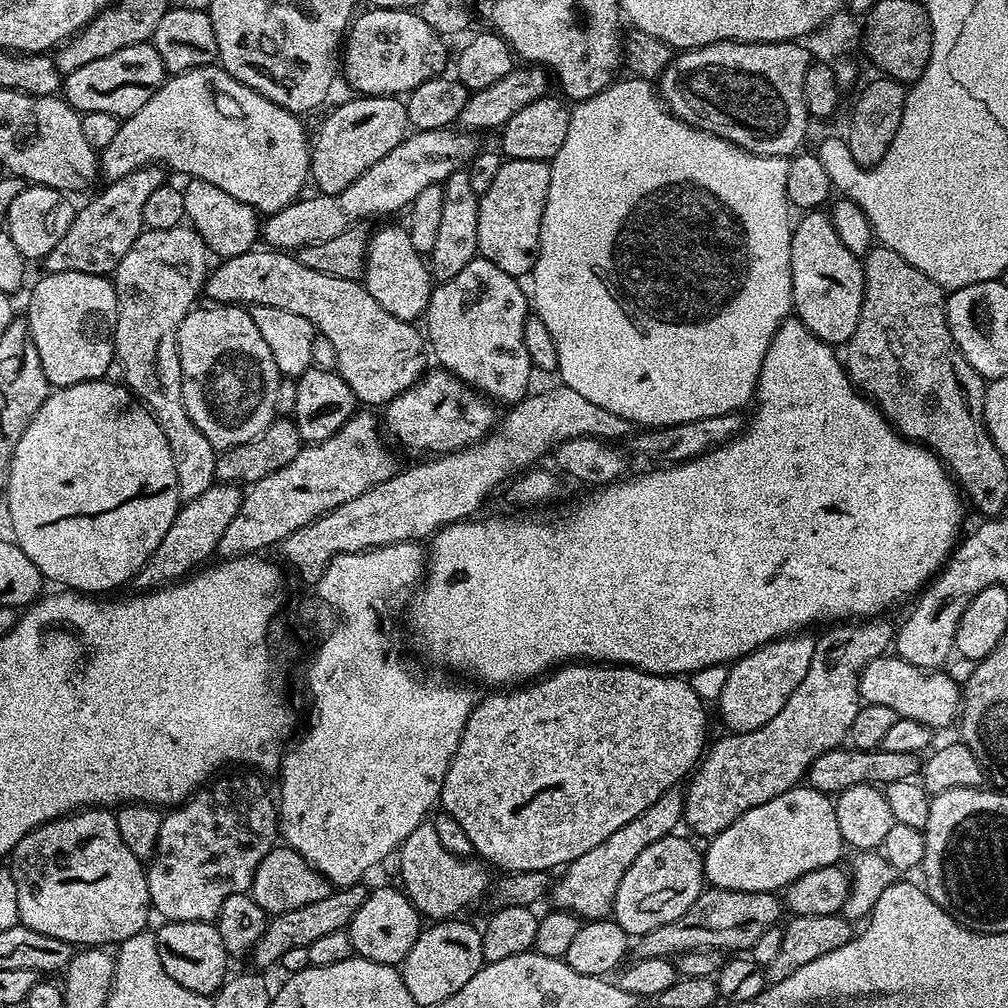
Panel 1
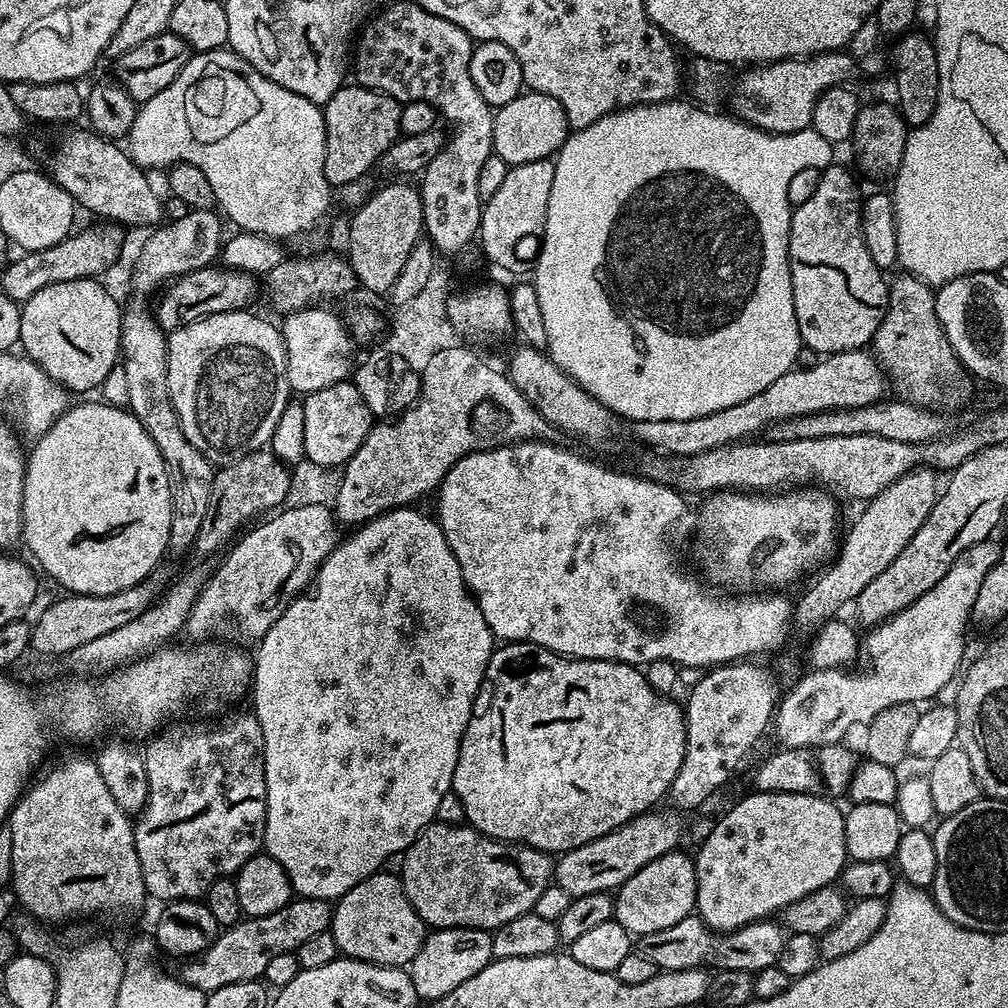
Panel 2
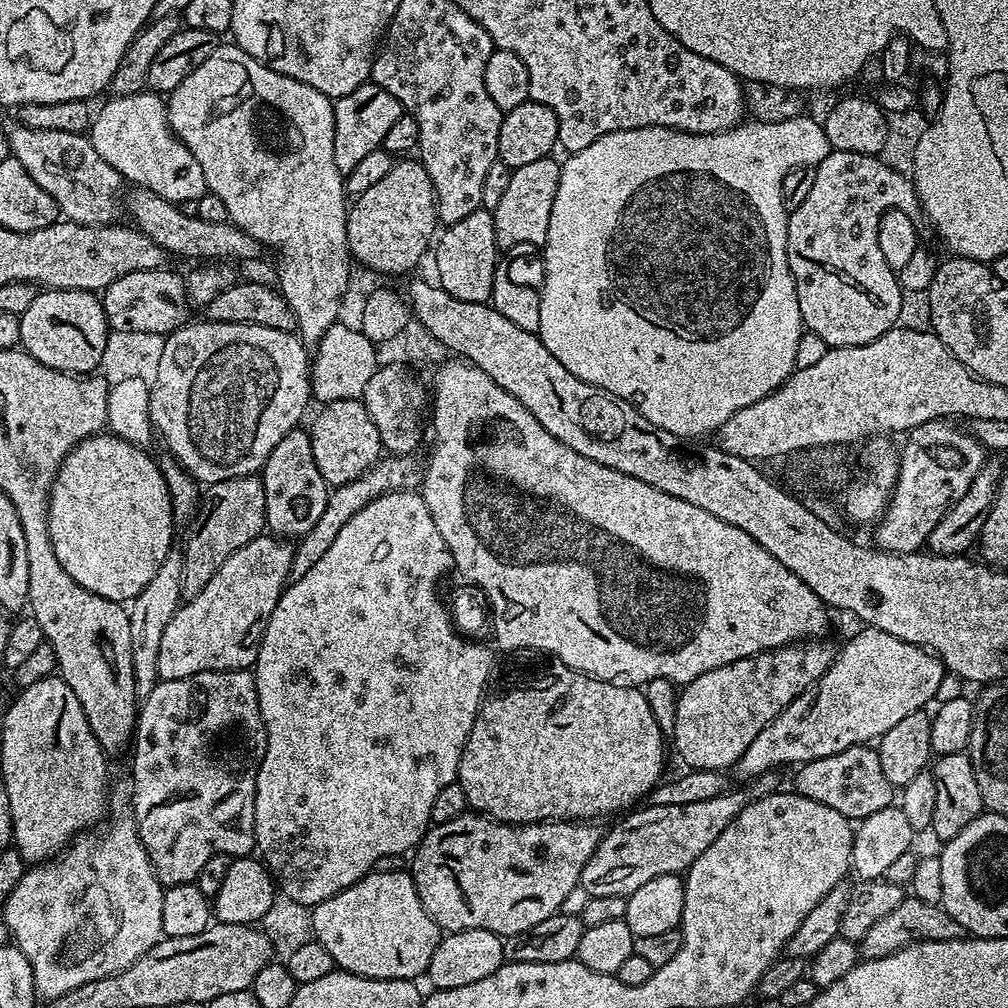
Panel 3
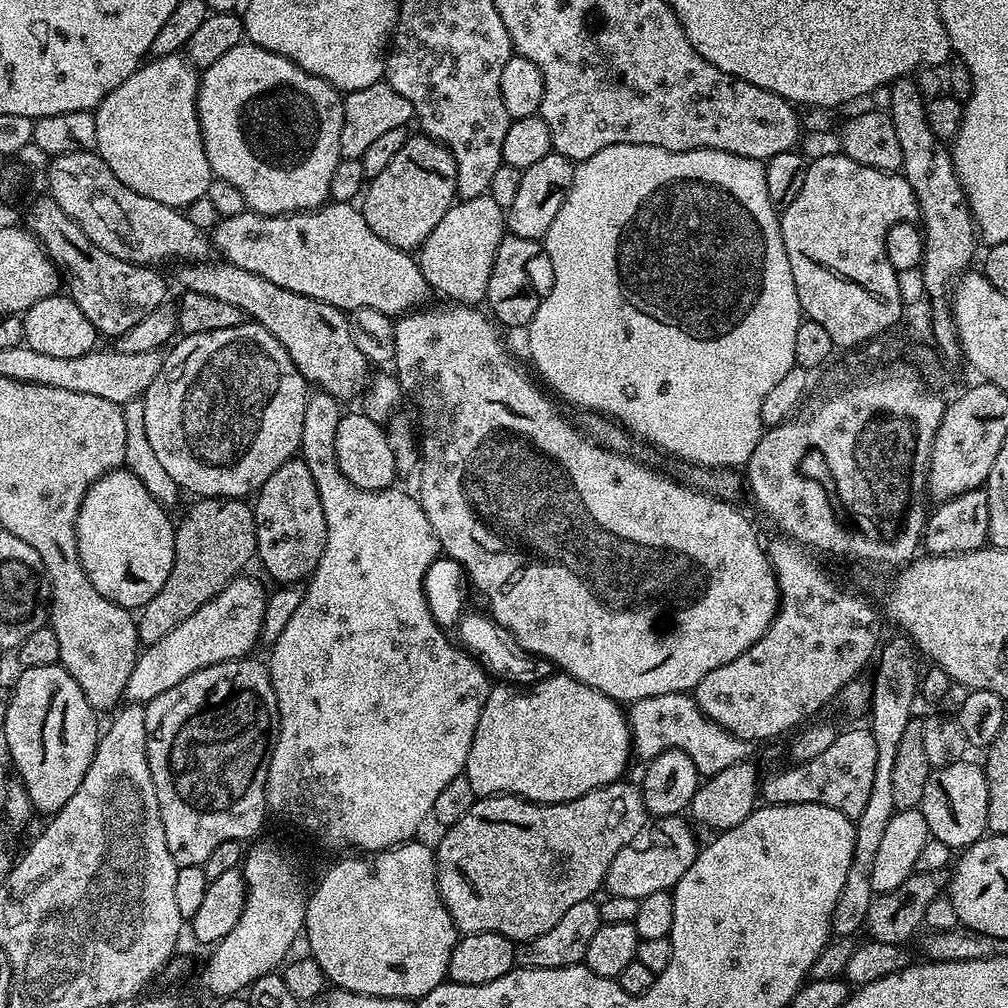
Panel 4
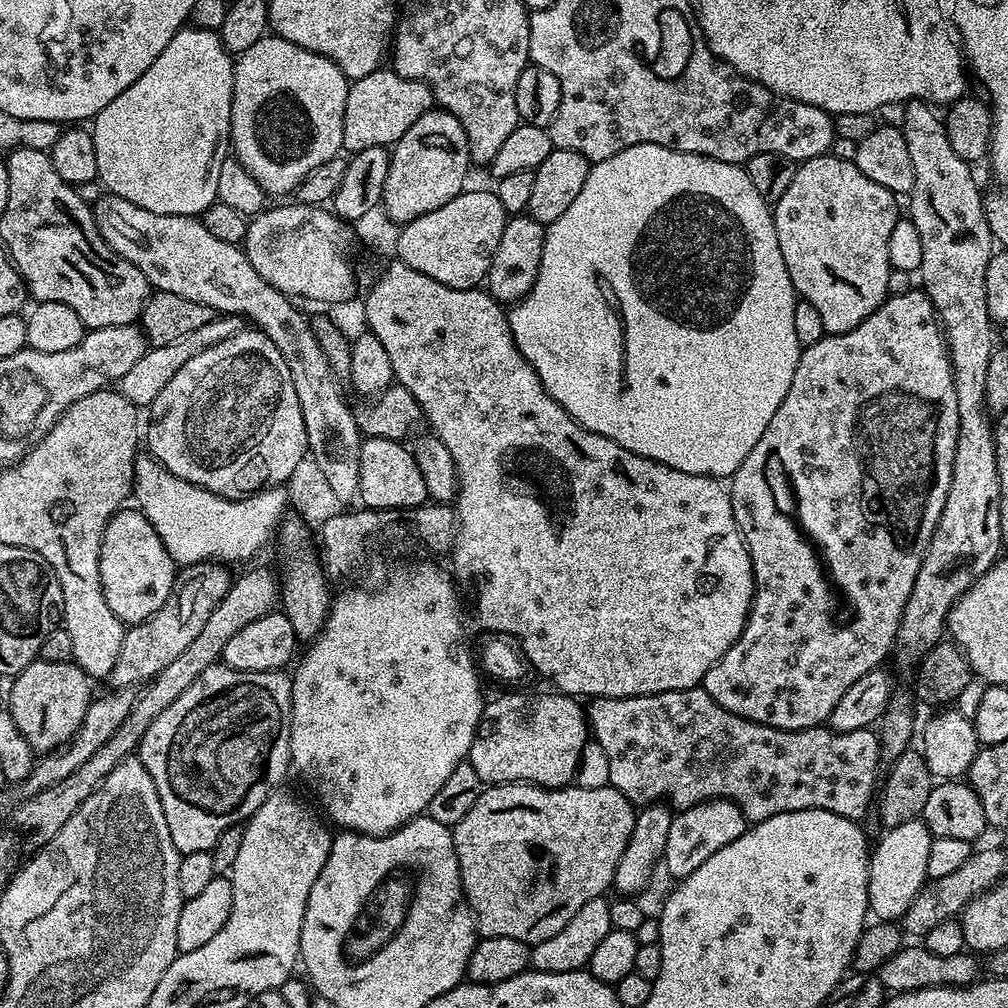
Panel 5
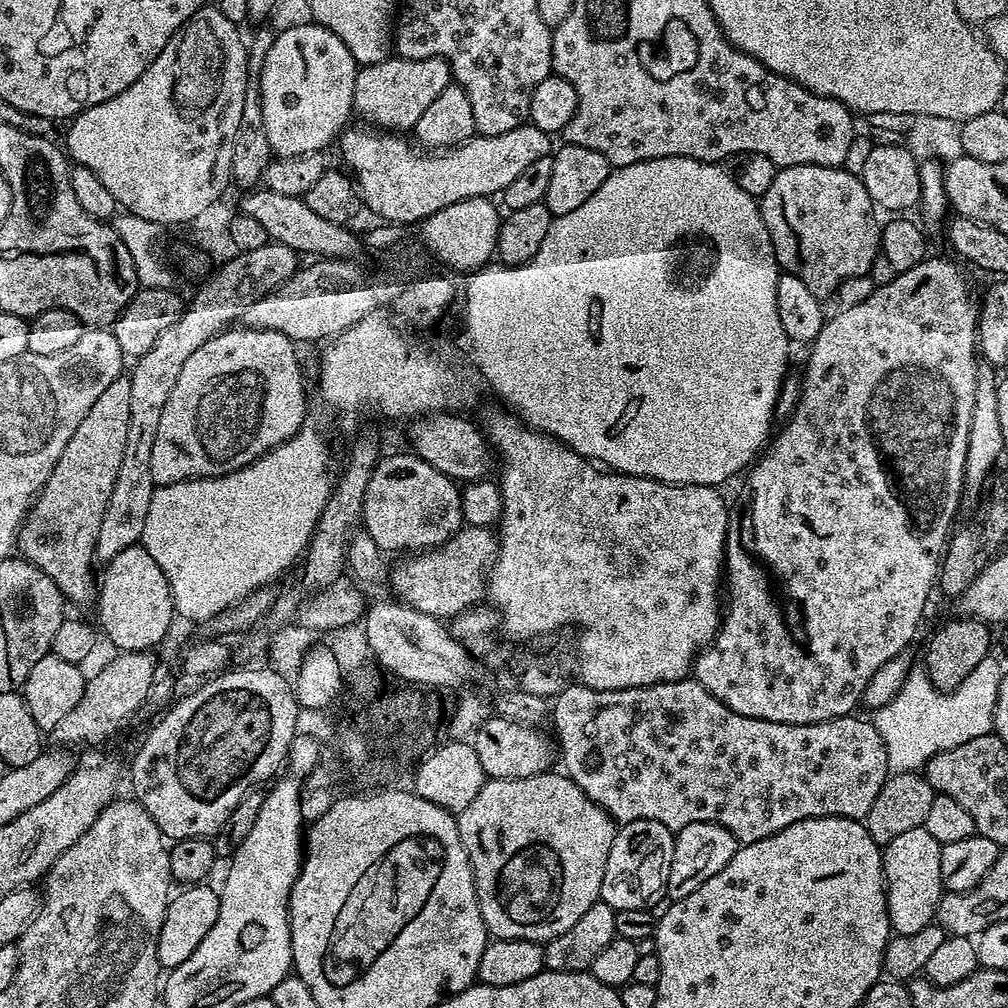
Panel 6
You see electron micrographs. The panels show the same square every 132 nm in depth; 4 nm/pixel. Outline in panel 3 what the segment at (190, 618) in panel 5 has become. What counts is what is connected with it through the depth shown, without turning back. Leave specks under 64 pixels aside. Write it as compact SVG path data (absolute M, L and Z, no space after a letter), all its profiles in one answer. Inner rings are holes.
M259 475L239 476L207 485L196 505L196 513L186 525L188 533L184 536L184 544L182 543L184 565L181 597L193 600L202 586L206 586L206 582L218 574L218 566L222 566L222 562L226 562L234 550L242 550L246 542L265 531L265 518L266 494L264 481Z

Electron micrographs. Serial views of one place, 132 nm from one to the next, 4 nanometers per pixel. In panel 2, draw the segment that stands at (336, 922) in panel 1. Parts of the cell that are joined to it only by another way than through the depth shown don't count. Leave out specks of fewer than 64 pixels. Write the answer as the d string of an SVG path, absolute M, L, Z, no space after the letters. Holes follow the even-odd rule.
M293 898L282 910L274 914L250 916L240 923L225 927L216 937L216 941L200 955L191 957L181 972L179 979L205 994L222 990L234 982L260 980L266 970L266 962L278 958L278 954L296 953L302 942L312 936L329 931L332 926L333 905L318 898Z

